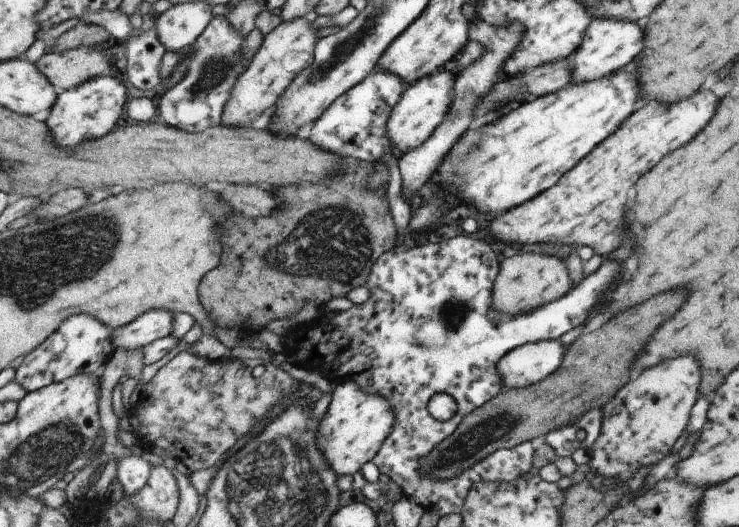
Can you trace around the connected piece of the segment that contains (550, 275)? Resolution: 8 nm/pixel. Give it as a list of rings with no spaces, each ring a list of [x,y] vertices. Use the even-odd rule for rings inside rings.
[[[521,252],[519,256],[504,260],[501,263],[500,275],[497,276],[496,284],[493,286],[493,308],[497,312],[519,316],[519,314],[529,314],[539,306],[561,300],[574,288],[566,266],[563,259],[547,253]]]

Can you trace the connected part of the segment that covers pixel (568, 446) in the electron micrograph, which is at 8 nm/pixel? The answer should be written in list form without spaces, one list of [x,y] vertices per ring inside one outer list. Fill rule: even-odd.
[[[591,407],[573,424],[559,425],[549,432],[546,443],[558,457],[572,457],[579,449],[590,451],[603,432],[603,408]]]

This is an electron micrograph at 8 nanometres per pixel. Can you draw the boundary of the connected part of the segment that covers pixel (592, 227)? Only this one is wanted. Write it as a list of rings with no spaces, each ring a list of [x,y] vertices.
[[[711,90],[671,108],[657,102],[643,104],[635,116],[629,116],[629,120],[617,128],[615,134],[585,156],[573,171],[567,172],[561,184],[538,195],[537,200],[497,216],[491,222],[489,232],[509,244],[589,246],[605,258],[623,242],[623,224],[627,222],[625,208],[633,199],[631,194],[635,192],[639,178],[651,172],[667,154],[689,144],[705,128],[705,122],[715,112],[715,104]]]

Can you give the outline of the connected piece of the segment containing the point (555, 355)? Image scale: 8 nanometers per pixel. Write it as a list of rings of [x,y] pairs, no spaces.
[[[552,339],[528,343],[509,352],[497,368],[506,389],[524,388],[548,379],[561,368],[568,347]]]

